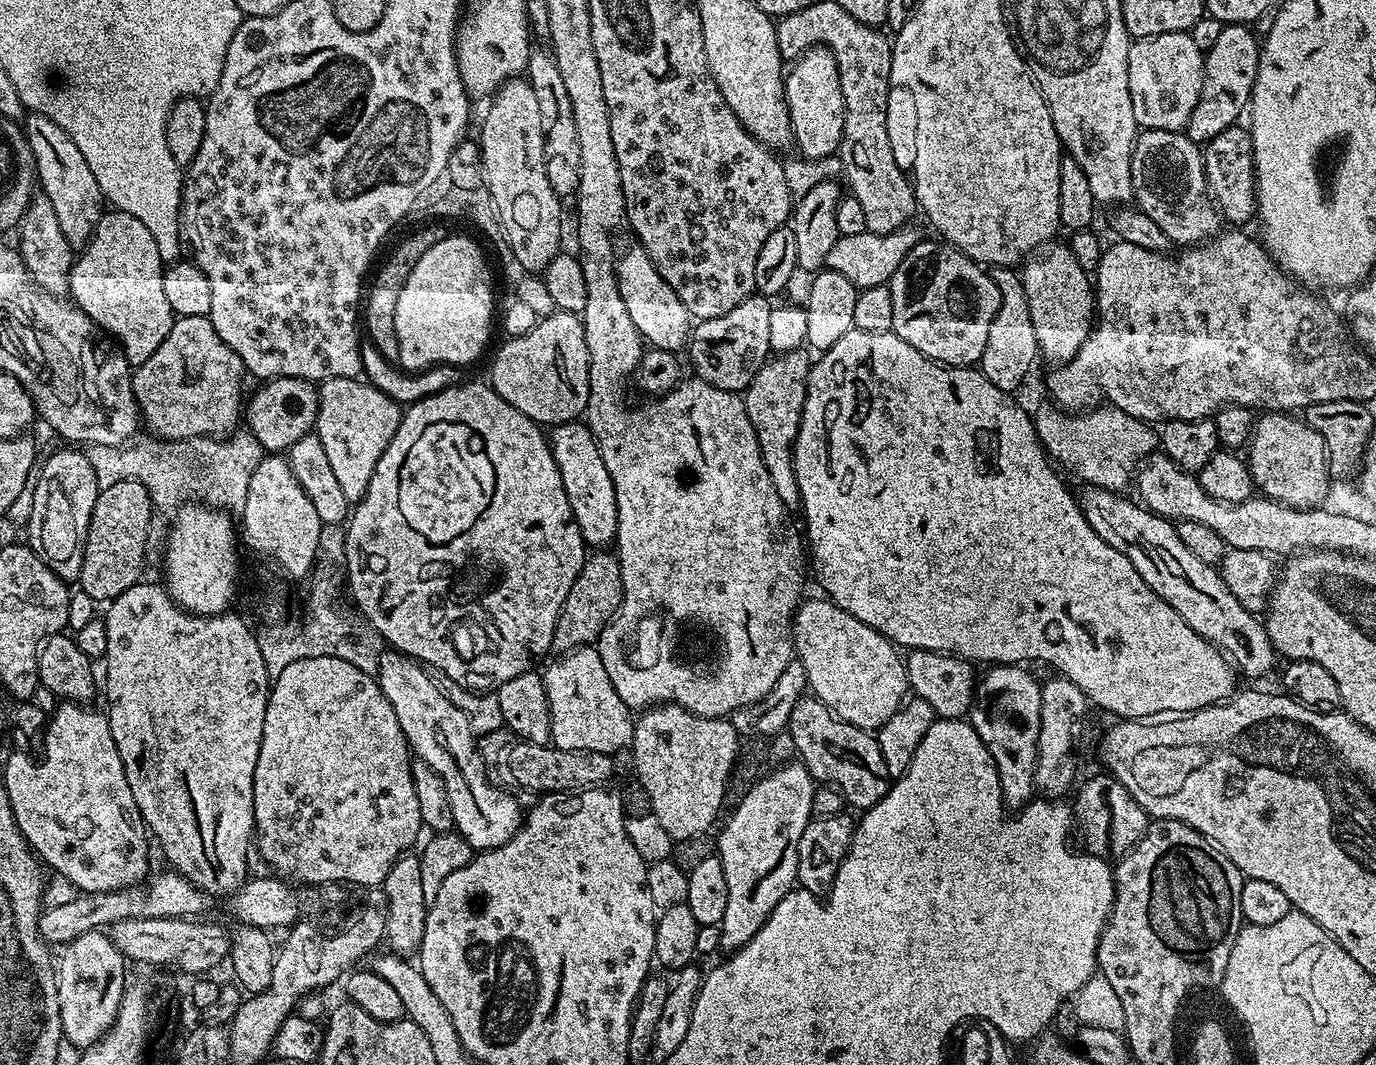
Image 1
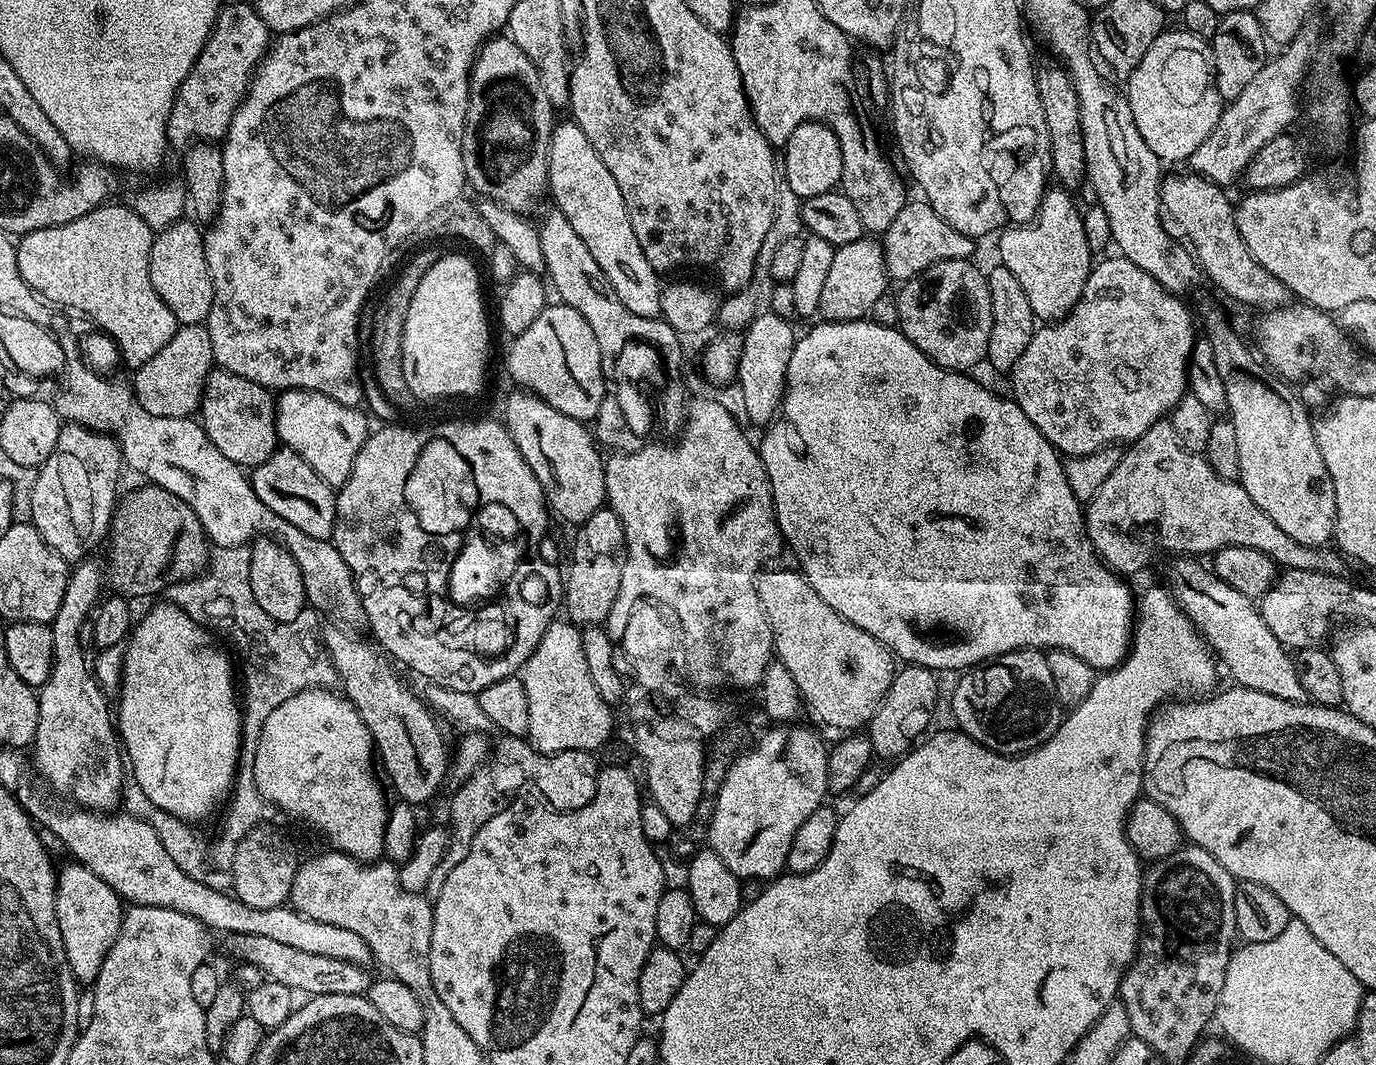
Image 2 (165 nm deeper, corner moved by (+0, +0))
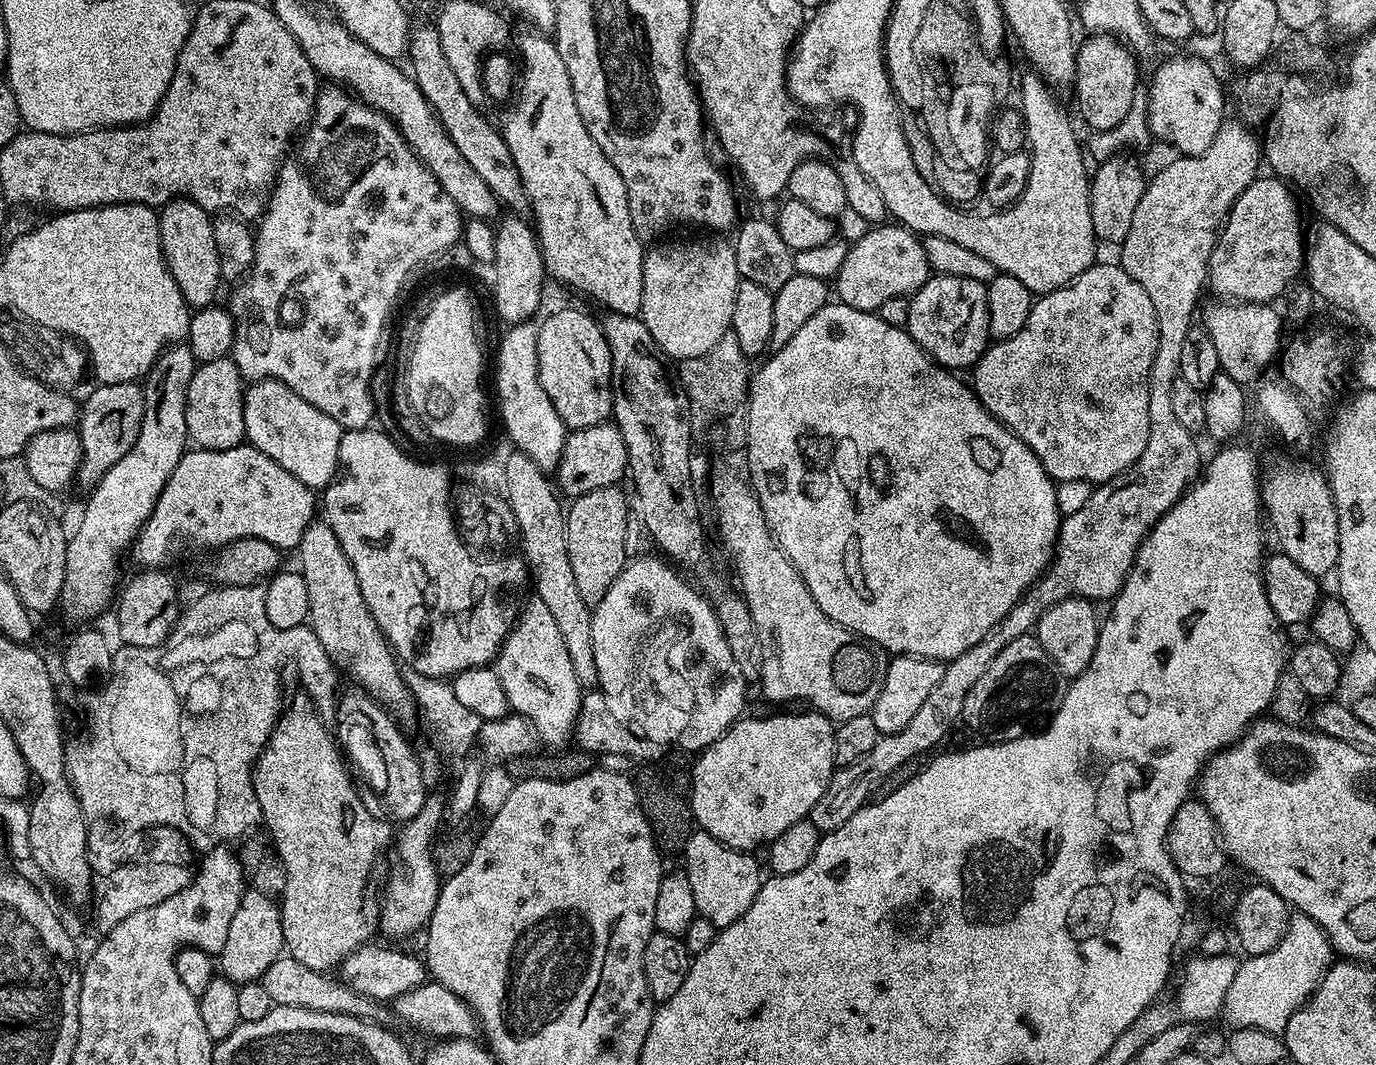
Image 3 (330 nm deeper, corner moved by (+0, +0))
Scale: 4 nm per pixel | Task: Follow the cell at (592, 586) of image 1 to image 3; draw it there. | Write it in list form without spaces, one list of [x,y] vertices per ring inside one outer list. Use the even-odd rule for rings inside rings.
[[[613,486],[602,490],[590,490],[590,494],[582,494],[571,501],[565,519],[566,550],[569,551],[571,569],[574,570],[575,585],[582,596],[582,601],[589,606],[602,602],[602,597],[610,586],[614,586],[614,578],[622,571],[628,553],[628,500],[624,497],[623,487]]]

